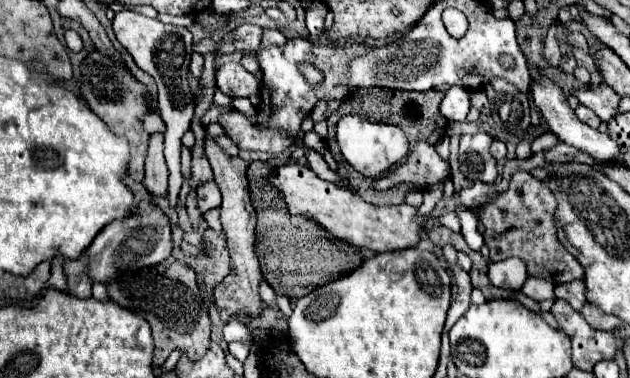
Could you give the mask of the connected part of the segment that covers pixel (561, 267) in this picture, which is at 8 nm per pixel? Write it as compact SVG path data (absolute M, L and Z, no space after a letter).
M524 170L516 172L510 178L508 190L492 198L480 212L480 220L486 226L484 240L490 248L490 260L498 262L512 256L522 258L530 276L548 280L552 284L564 284L582 278L584 268L556 238L554 216L556 200L554 194L546 188L546 182L536 180L530 172Z

